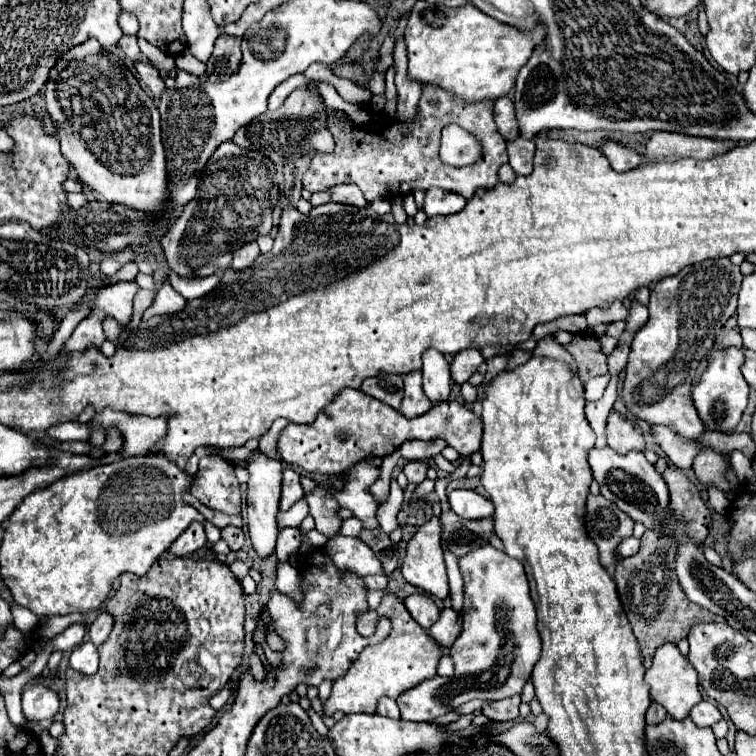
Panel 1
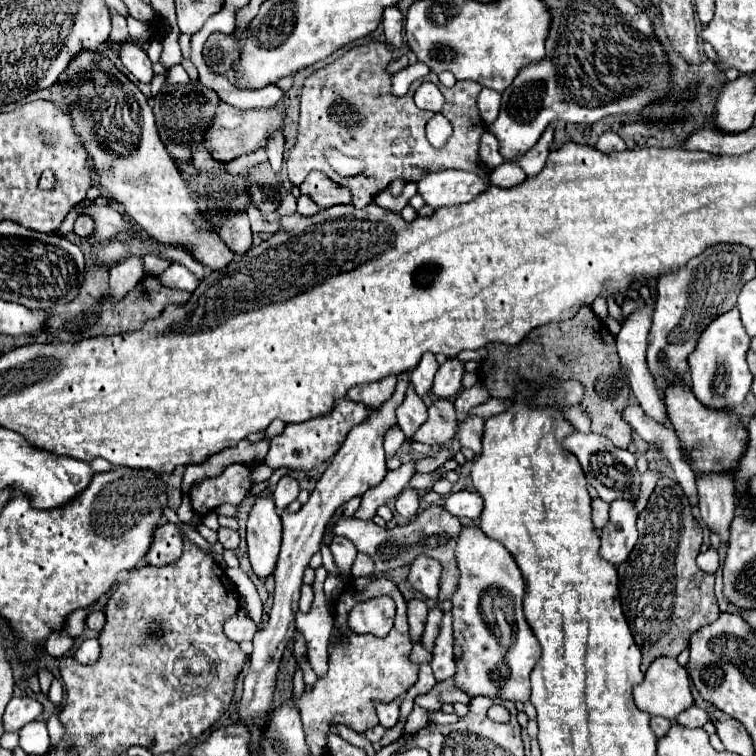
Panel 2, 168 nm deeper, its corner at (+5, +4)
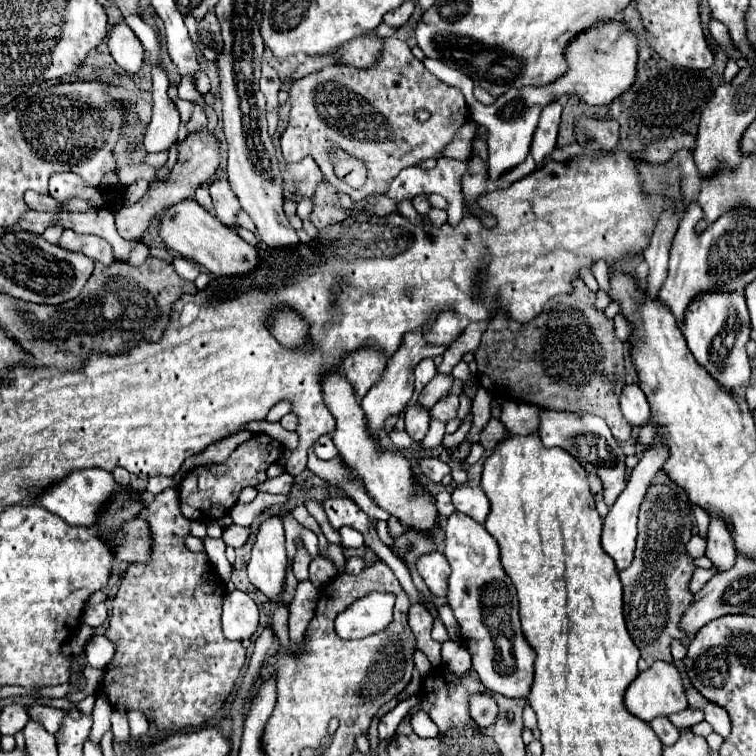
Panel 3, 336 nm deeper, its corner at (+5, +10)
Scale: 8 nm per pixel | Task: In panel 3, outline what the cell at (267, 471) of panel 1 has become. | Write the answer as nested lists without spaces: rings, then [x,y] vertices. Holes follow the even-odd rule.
[[[270,515],[256,533],[252,557],[248,561],[248,579],[272,601],[278,599],[286,581],[288,557],[284,549],[284,527],[280,517]]]

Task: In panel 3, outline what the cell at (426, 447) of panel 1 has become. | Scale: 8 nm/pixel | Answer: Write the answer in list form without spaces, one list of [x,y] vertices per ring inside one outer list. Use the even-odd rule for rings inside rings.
[[[448,395],[444,399],[440,399],[432,409],[430,409],[430,417],[448,423],[450,419],[454,419],[458,413],[458,395]]]

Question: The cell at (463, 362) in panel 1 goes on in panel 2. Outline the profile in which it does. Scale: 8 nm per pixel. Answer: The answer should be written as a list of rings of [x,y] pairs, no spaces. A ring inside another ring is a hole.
[[[448,359],[434,377],[432,393],[438,399],[450,399],[458,395],[462,389],[462,375],[464,375],[464,363],[458,359]]]

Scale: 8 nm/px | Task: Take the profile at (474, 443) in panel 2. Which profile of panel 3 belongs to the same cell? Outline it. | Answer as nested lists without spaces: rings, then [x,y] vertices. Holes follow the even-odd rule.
[[[490,419],[488,421],[488,425],[480,431],[480,445],[486,449],[486,451],[490,451],[490,449],[494,449],[496,447],[496,443],[498,441],[502,441],[506,437],[506,427],[502,425],[502,421],[500,419]]]

